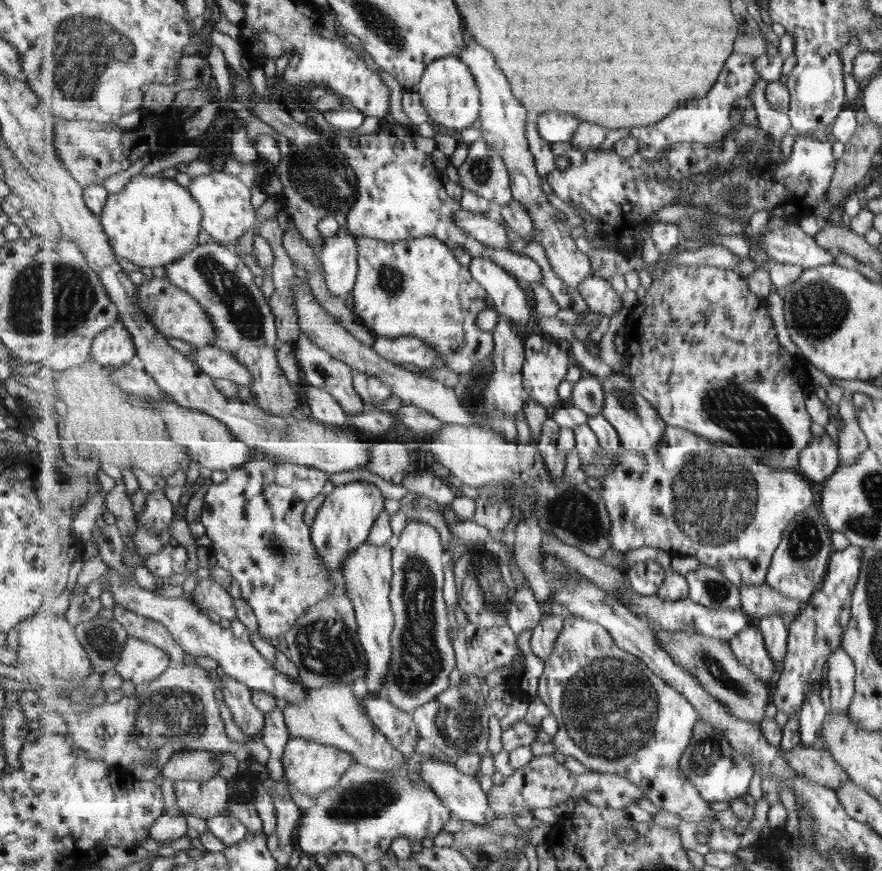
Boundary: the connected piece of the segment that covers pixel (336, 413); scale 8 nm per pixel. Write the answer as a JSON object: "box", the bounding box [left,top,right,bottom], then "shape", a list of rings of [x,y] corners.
{"box":[303,384,349,427],"shape":[[[308,384],[303,385],[306,392],[306,402],[314,420],[337,427],[349,425],[348,415],[330,392]]]}

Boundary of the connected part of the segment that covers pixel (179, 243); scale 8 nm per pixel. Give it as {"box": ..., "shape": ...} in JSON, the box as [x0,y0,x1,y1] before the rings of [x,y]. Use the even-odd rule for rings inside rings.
{"box":[100,174,203,272],"shape":[[[138,174],[133,176],[121,191],[108,197],[100,217],[116,255],[127,258],[146,272],[158,266],[166,268],[189,254],[199,244],[203,211],[190,189],[183,188],[175,179],[165,178],[161,174],[150,176]]]}

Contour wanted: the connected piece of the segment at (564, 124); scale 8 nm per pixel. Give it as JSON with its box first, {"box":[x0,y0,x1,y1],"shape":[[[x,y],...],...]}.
{"box":[536,112,581,147],"shape":[[[543,112],[536,117],[539,132],[545,140],[548,140],[555,147],[558,143],[569,143],[574,139],[581,120],[569,116],[569,114],[557,114],[557,112]]]}

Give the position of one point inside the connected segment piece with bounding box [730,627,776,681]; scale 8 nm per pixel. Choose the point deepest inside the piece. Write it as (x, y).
(749, 645)

